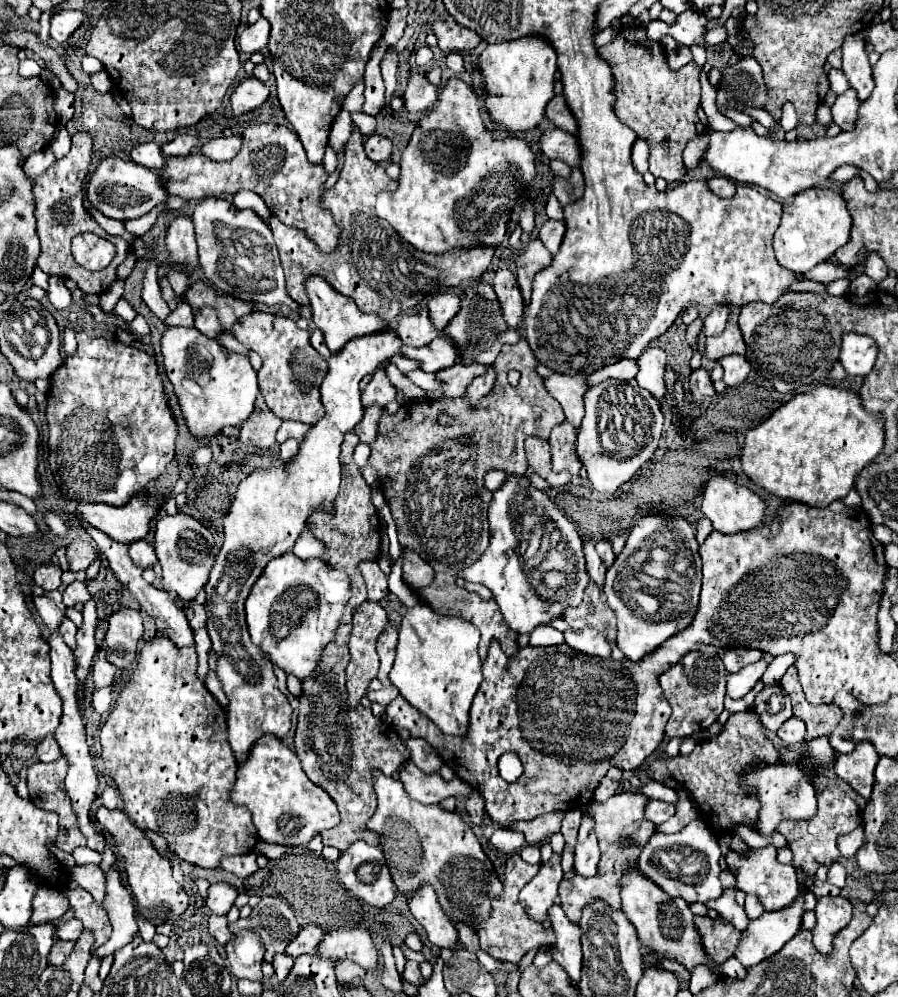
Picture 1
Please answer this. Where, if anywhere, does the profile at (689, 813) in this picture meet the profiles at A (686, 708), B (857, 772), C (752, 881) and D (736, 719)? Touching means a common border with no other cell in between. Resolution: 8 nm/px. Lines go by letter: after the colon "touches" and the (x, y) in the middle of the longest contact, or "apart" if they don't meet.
A: apart
B: apart
C: apart
D: touches (692, 799)

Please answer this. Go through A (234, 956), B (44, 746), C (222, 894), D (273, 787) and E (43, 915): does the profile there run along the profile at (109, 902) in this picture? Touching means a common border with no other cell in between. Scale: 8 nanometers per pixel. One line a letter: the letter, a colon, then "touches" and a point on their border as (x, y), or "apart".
A: apart
B: apart
C: apart
D: apart
E: apart

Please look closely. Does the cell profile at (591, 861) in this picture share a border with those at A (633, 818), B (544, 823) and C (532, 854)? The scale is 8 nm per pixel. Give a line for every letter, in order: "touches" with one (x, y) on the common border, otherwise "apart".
A: touches (597, 842)
B: apart
C: apart

